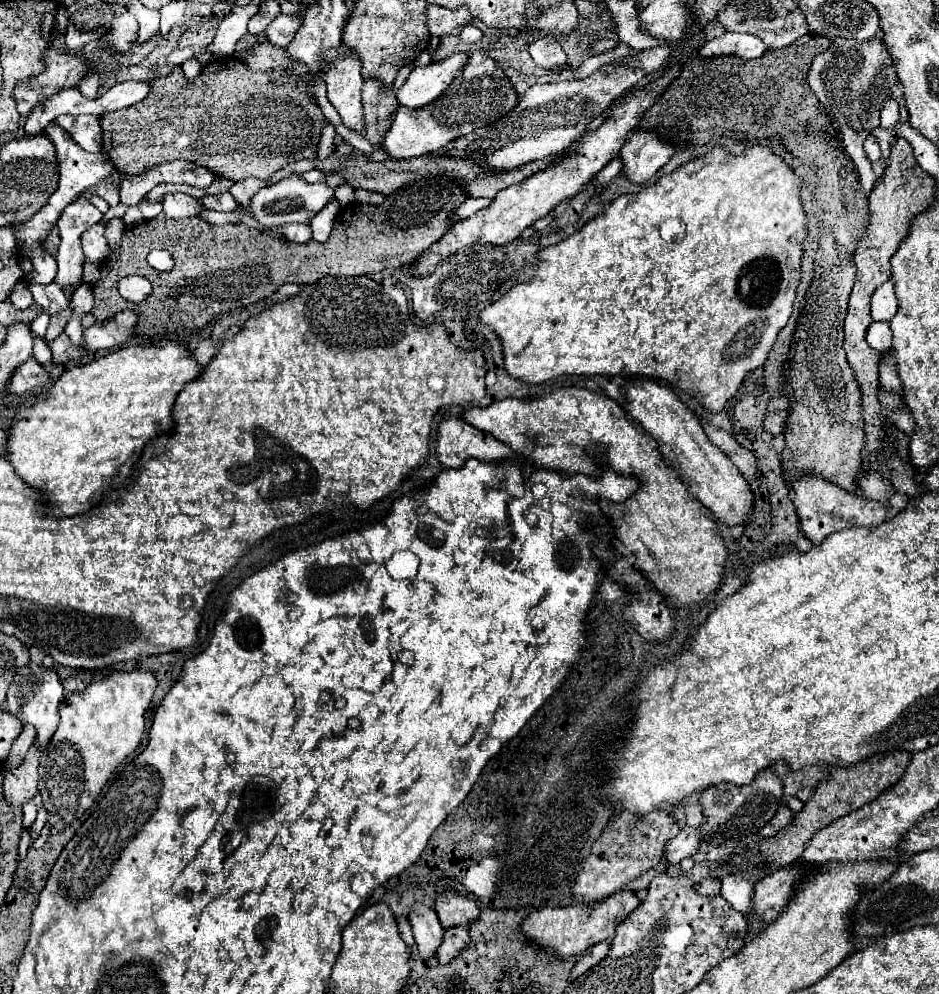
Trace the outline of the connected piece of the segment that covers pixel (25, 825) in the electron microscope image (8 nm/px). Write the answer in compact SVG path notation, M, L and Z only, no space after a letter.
M32 798L26 808L24 808L24 822L22 822L22 830L30 830L34 820L36 820L36 812L38 812L38 802Z

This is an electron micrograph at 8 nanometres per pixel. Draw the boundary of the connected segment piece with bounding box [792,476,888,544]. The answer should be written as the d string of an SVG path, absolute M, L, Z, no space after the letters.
M802 476L792 484L794 490L794 506L800 516L800 530L812 540L812 544L820 544L828 534L850 528L850 526L874 526L888 520L888 510L872 500L862 496L848 494L834 484L828 484L824 478L818 476Z

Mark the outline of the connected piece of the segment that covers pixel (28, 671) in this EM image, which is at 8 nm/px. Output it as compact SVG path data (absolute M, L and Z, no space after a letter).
M30 662L26 668L22 666L18 670L18 674L14 676L14 682L8 688L8 700L6 700L6 712L10 712L12 716L16 716L18 720L22 720L22 724L32 724L36 728L36 738L34 738L34 746L42 752L56 726L58 726L58 704L62 702L64 694L62 694L62 684L60 678L54 670L46 670L36 666L34 662Z

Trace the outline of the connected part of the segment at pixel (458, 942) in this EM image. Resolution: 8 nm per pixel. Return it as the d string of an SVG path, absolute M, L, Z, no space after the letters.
M450 928L446 930L446 936L442 940L442 946L438 948L438 962L448 964L452 958L456 958L462 950L470 946L470 936L466 928Z

